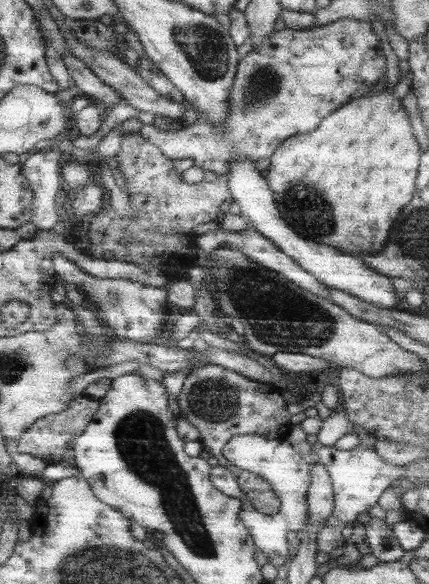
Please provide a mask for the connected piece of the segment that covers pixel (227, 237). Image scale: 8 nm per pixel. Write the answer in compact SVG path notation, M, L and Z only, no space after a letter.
M248 228L240 232L228 232L218 229L216 233L208 232L197 238L197 249L202 250L204 253L216 251L222 245L227 246L232 250L243 253L248 259L254 263L276 272L278 275L285 277L290 283L301 287L308 293L313 293L322 299L327 299L329 288L327 288L321 281L318 281L311 273L304 271L292 258L282 253L271 241L266 239L263 235L256 232L252 228Z

